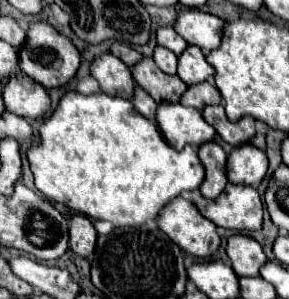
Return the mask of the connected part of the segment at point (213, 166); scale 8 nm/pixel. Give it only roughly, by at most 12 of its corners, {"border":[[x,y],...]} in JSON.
{"border":[[215,141],[199,147],[205,181],[199,191],[215,199],[227,185],[227,155]]}

